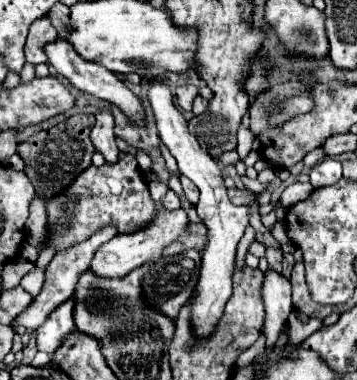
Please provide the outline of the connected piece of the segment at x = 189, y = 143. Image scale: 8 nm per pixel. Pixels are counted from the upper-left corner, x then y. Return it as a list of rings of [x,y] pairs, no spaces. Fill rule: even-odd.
[[[156,82],[150,92],[150,104],[156,116],[158,132],[164,142],[164,146],[170,150],[170,154],[178,162],[178,170],[190,178],[198,190],[200,190],[200,202],[196,204],[198,216],[202,224],[208,228],[206,234],[206,246],[202,250],[202,268],[200,278],[192,296],[192,310],[190,310],[190,324],[192,324],[192,340],[188,342],[188,350],[196,350],[200,344],[208,342],[224,314],[224,306],[232,294],[232,274],[234,274],[234,256],[236,246],[248,226],[248,208],[246,206],[234,206],[226,196],[226,186],[222,180],[222,172],[216,164],[216,160],[200,148],[198,140],[188,132],[188,122],[182,116],[182,112],[174,106],[170,88],[166,84]]]

